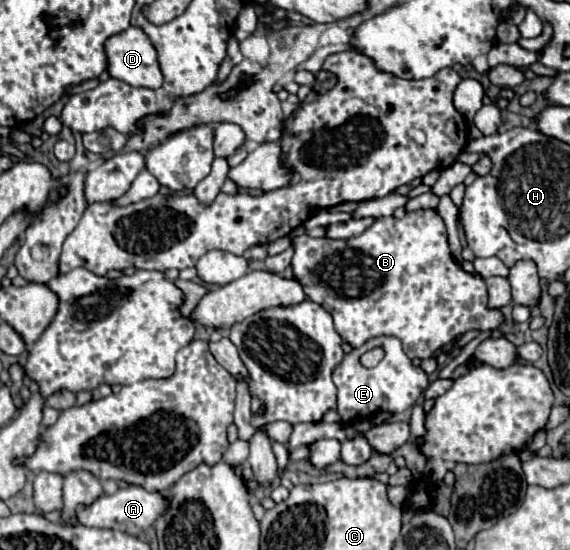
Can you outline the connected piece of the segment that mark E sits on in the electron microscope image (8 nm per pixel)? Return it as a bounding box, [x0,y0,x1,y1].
[333,337,429,421]

